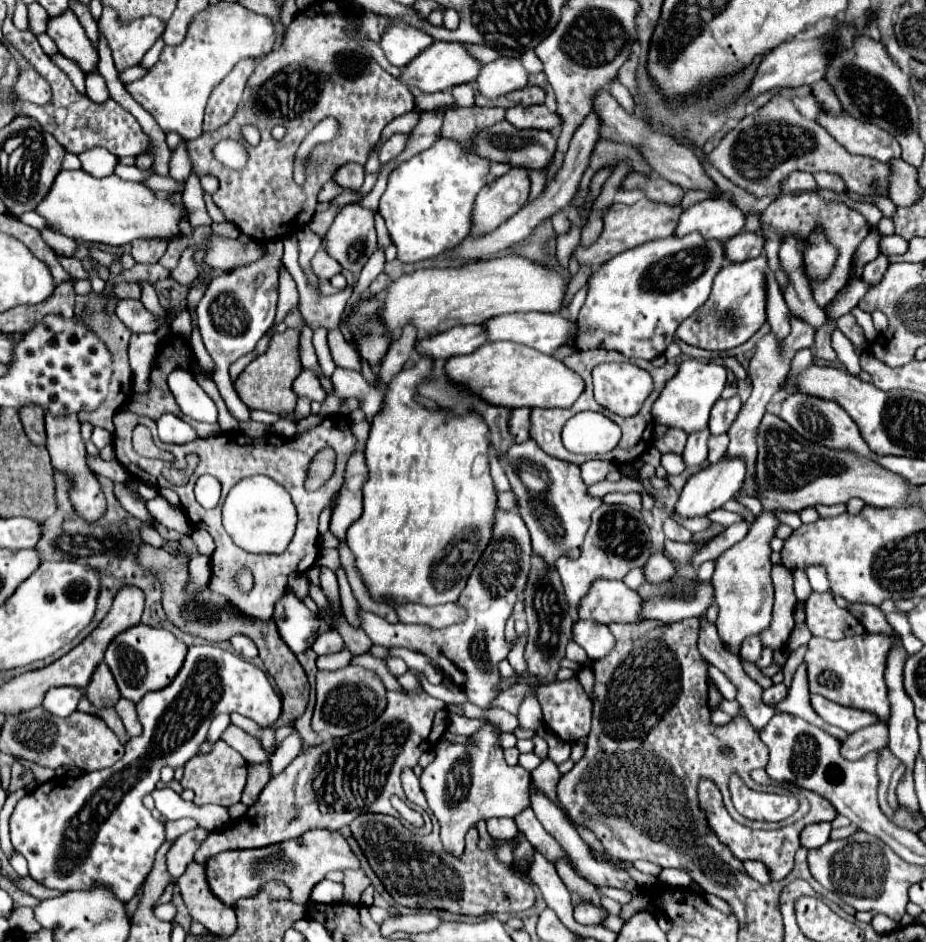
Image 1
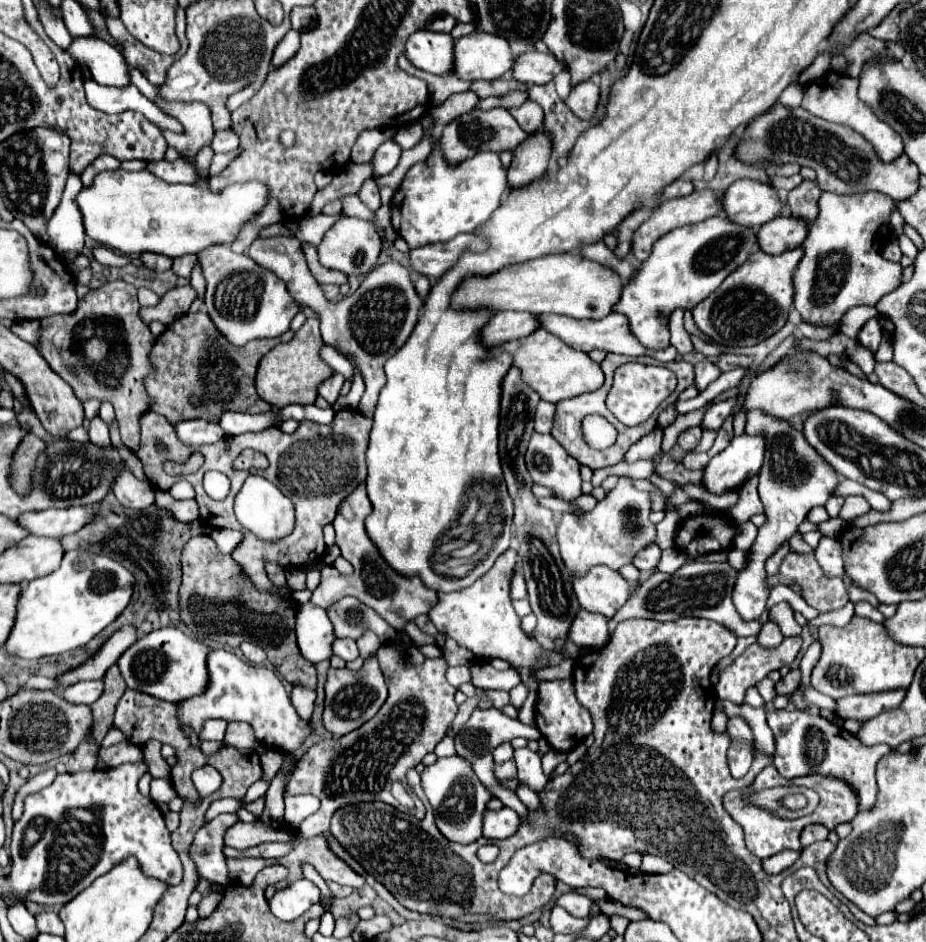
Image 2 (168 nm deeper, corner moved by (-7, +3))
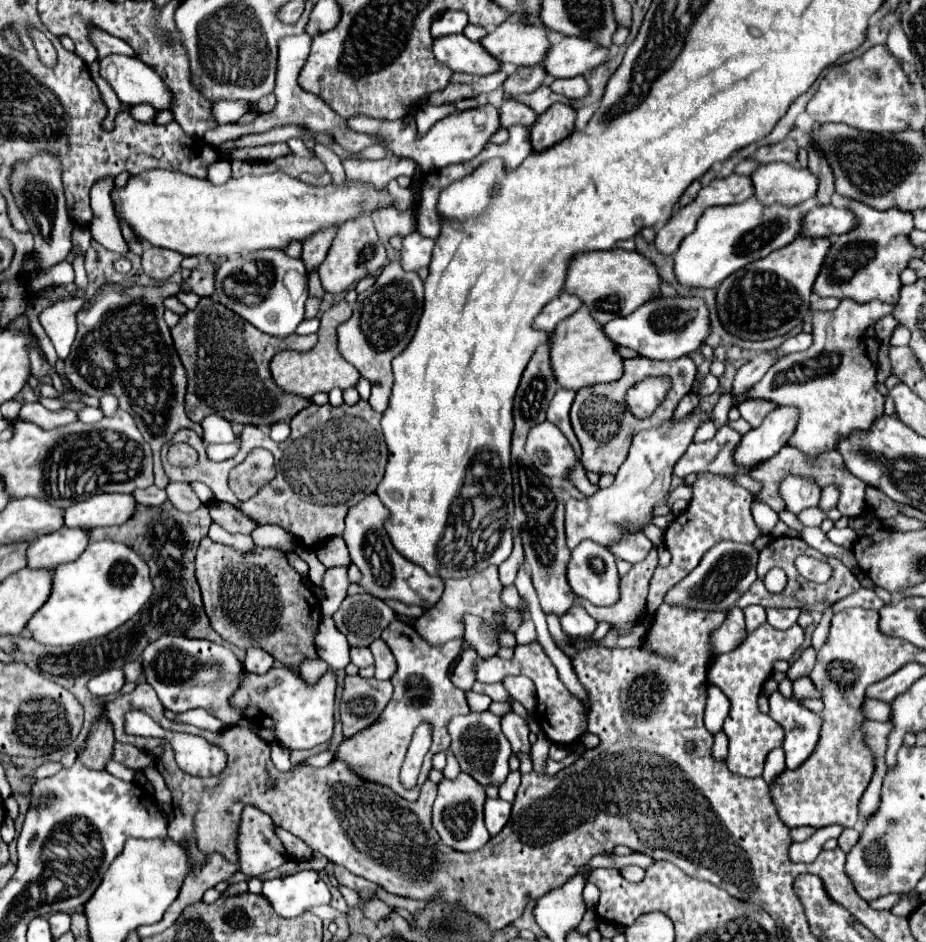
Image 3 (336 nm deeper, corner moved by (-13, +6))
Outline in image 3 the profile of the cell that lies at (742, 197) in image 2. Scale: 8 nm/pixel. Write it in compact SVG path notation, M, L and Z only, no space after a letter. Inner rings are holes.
M772 162L760 166L752 174L756 186L756 198L762 204L802 204L816 196L818 178L800 166L790 166L786 162Z

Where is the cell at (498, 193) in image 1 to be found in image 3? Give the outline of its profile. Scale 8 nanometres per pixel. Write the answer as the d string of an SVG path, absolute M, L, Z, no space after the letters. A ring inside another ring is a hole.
M552 104L544 114L538 116L532 126L532 148L546 150L556 142L572 134L576 122L576 110L568 104Z

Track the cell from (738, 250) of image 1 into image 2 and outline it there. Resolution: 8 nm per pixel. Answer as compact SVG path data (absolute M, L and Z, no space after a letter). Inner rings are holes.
M776 217L758 229L758 247L768 255L778 255L800 247L808 225L794 217Z

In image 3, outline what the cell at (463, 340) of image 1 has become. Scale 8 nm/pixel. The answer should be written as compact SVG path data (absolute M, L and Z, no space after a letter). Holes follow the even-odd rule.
M562 292L556 300L544 306L544 310L536 316L536 328L542 328L546 332L552 332L558 322L572 316L584 302L578 296L572 296L570 292Z

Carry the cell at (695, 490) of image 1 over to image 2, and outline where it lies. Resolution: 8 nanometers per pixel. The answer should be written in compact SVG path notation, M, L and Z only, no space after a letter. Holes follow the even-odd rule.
M752 435L734 437L732 443L710 459L704 469L702 487L712 495L722 495L726 491L738 489L742 483L752 479L764 459L764 439Z

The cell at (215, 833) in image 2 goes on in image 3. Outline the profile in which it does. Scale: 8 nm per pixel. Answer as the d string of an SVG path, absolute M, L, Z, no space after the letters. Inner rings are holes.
M248 806L242 812L238 828L238 852L240 872L248 876L262 876L292 860L282 840L274 832L270 816L254 806Z

